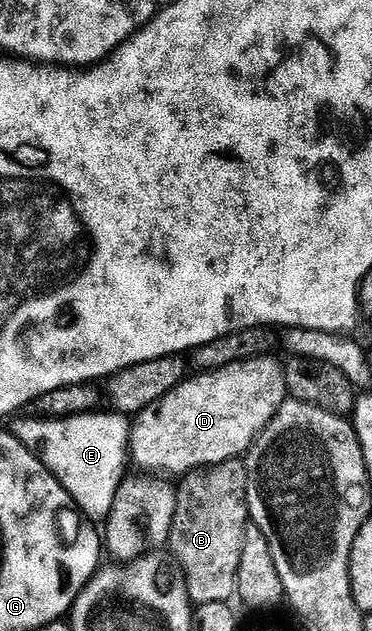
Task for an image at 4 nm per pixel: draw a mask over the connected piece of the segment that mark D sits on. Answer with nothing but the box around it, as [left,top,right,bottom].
[129,354,289,476]

